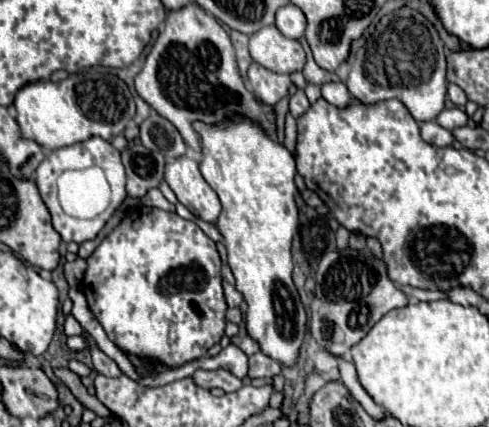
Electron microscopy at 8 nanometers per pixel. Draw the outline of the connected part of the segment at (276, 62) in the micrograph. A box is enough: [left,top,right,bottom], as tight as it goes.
[249,25,305,73]

